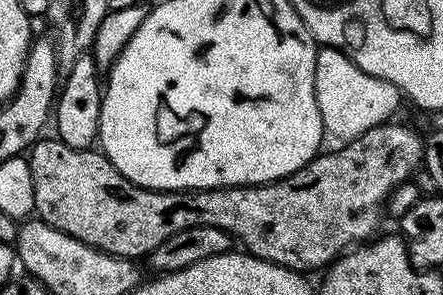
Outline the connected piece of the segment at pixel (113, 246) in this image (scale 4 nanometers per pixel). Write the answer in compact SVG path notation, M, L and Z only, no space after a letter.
M385 123L376 125L370 131L366 131L360 137L353 137L351 141L341 144L341 149L336 149L333 153L327 151L321 152L319 155L307 161L301 169L294 171L290 176L282 178L280 181L271 181L268 185L232 185L228 189L179 189L178 191L158 191L157 189L147 189L141 185L135 185L128 178L124 178L114 167L114 163L100 151L89 147L87 149L75 149L66 144L65 141L59 139L41 139L32 146L27 154L28 166L30 167L30 175L34 179L34 203L36 204L35 212L38 214L39 220L45 221L50 227L54 227L58 231L62 231L66 235L70 235L74 239L78 239L82 243L86 243L90 247L100 249L103 253L109 253L115 257L126 257L129 259L144 259L148 254L152 253L156 247L161 246L172 235L177 235L178 232L184 231L192 227L216 227L226 232L235 239L240 241L245 250L253 253L258 259L266 259L275 265L281 265L287 269L293 269L296 273L305 275L311 274L311 269L323 270L325 267L332 264L337 257L342 253L348 252L357 243L371 241L381 232L380 220L386 217L386 202L399 185L404 184L413 176L412 172L415 169L421 168L424 160L424 137L421 134L416 134L408 125L392 125L396 123Z

